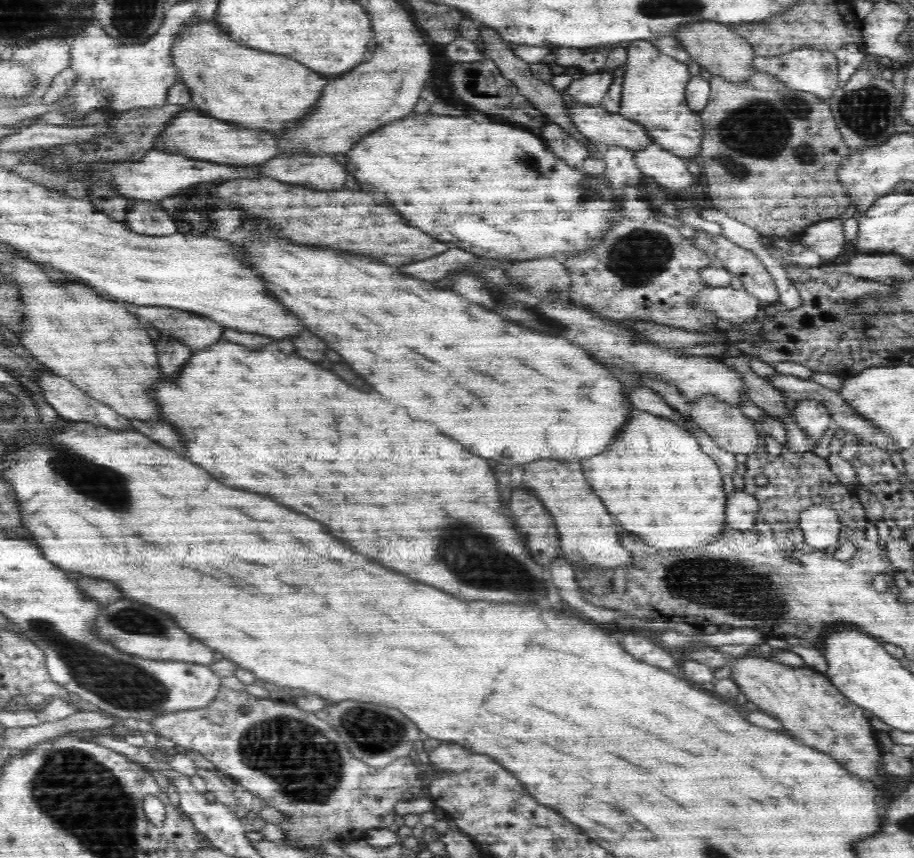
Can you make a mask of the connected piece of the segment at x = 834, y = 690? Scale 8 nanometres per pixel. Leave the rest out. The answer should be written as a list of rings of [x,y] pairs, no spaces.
[[[754,654],[744,656],[726,656],[725,665],[730,670],[730,679],[738,686],[740,693],[746,695],[750,702],[754,702],[760,710],[776,716],[778,720],[782,720],[784,728],[794,734],[794,738],[804,744],[810,746],[814,750],[820,750],[824,754],[828,754],[830,758],[838,760],[840,764],[848,764],[848,768],[852,768],[856,774],[860,776],[874,776],[876,770],[876,746],[874,746],[874,729],[870,725],[868,718],[864,717],[863,709],[846,697],[825,674],[815,671],[814,668],[808,666],[792,666],[777,661],[774,657],[754,656]]]

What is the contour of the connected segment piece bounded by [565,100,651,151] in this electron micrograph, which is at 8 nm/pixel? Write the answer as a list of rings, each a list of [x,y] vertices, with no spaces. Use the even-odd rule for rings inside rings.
[[[574,101],[565,107],[575,127],[594,142],[605,145],[628,145],[636,150],[651,142],[641,126],[620,114],[610,114],[599,105]]]

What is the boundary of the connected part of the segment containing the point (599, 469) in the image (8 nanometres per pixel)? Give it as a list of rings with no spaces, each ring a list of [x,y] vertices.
[[[630,408],[622,428],[614,434],[606,448],[580,460],[580,466],[594,494],[612,514],[618,516],[614,518],[617,524],[620,522],[621,528],[640,534],[648,544],[660,548],[700,546],[709,543],[724,524],[726,493],[721,473],[716,463],[700,448],[698,438],[672,417]]]

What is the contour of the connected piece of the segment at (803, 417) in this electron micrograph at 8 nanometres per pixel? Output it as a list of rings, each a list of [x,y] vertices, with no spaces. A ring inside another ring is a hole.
[[[802,400],[794,408],[794,423],[810,442],[822,439],[830,419],[828,409],[816,400]]]

